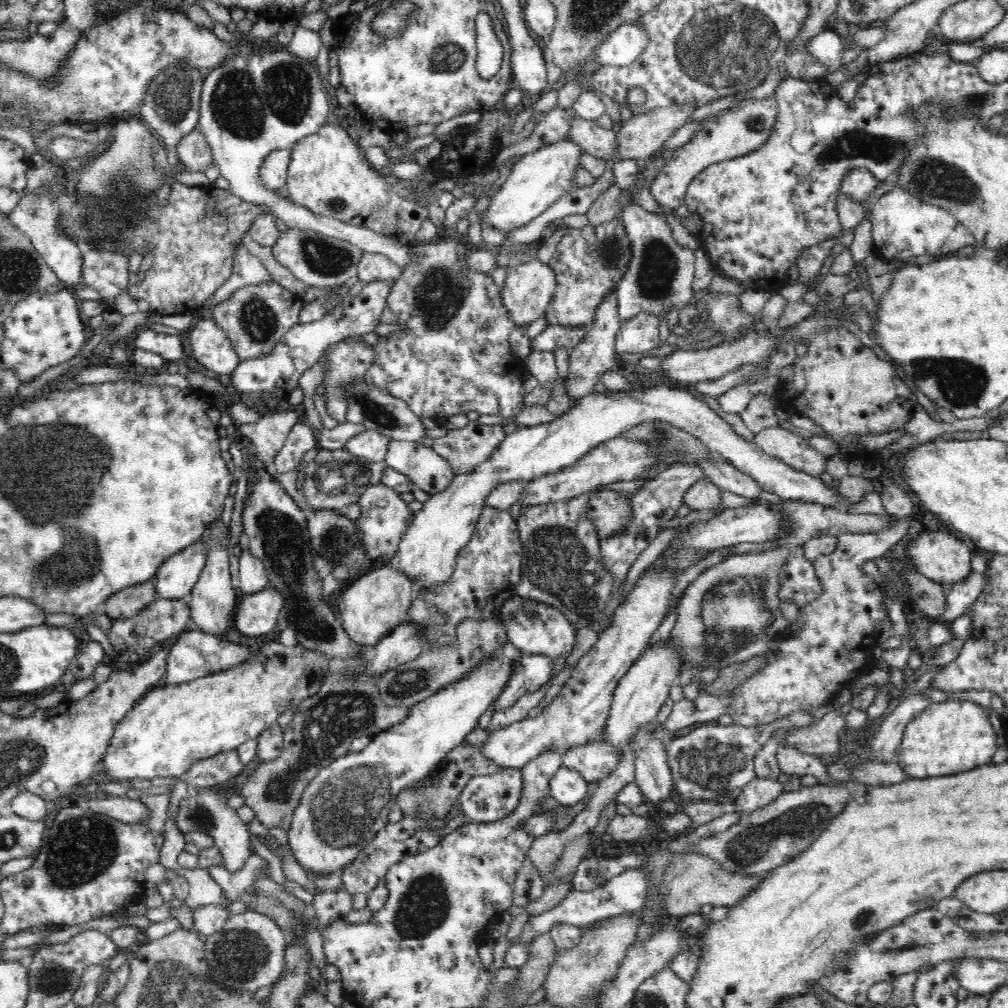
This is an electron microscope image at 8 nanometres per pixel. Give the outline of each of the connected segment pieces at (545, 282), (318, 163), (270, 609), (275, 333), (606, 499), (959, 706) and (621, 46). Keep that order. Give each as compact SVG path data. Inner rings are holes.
M537 258L523 259L518 266L507 272L507 278L501 290L502 302L508 309L509 317L517 325L528 326L545 316L547 307L552 302L554 290L556 290L556 273L552 267Z
M326 123L318 132L304 136L291 149L286 184L290 200L308 208L314 214L340 220L352 226L366 227L384 236L399 239L403 244L411 244L428 216L426 205L408 201L408 198L400 195L394 185L384 181L384 173L370 164L358 150L348 131L333 123Z
M270 582L267 587L260 592L245 595L243 599L237 604L232 620L232 631L240 630L246 636L260 636L260 634L268 634L272 632L277 626L278 614L285 612L284 610L284 596L274 589Z
M276 282L252 284L236 290L228 300L213 308L211 317L233 343L239 362L268 356L284 334L299 323L305 301Z
M594 491L592 498L588 500L588 507L584 509L584 517L588 517L596 526L600 540L624 532L624 528L628 526L631 518L630 499L629 494L624 495L616 491Z
M952 699L931 703L908 722L897 760L909 778L927 779L992 763L996 750L996 731L990 723L988 710L976 702Z
M640 21L623 24L606 36L606 42L597 49L597 64L627 67L641 56L648 44L648 29Z

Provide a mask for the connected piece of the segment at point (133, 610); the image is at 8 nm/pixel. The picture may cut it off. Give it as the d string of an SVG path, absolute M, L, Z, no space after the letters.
M154 580L128 586L112 596L102 605L103 611L111 618L132 618L156 599Z

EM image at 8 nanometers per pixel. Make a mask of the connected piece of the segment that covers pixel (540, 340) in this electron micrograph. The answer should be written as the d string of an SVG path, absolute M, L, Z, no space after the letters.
M591 322L584 326L560 326L560 324L549 324L540 334L531 340L534 351L549 350L564 347L569 350L574 348L590 330Z

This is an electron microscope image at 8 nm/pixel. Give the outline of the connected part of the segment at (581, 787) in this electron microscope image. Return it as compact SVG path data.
M564 765L549 780L549 796L562 806L574 806L588 794L588 781L575 770Z

